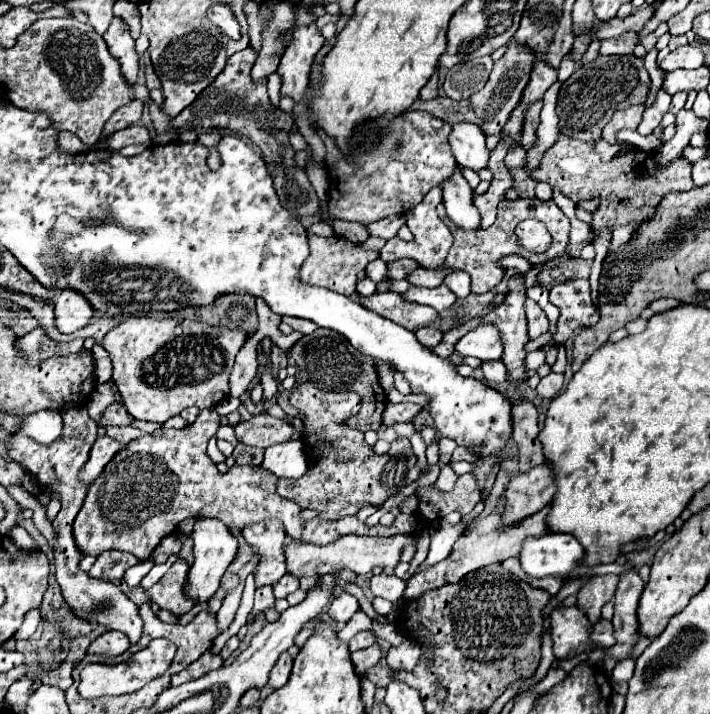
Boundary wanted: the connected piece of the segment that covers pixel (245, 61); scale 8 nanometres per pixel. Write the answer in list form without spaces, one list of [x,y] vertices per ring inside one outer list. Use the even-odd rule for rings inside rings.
[[[252,47],[234,53],[224,71],[204,89],[194,105],[188,105],[178,117],[172,119],[172,127],[182,129],[184,125],[202,125],[202,127],[220,127],[230,129],[236,135],[246,135],[254,145],[262,149],[262,157],[266,159],[266,167],[270,177],[274,179],[274,189],[284,209],[290,211],[296,219],[316,215],[320,211],[318,197],[306,177],[306,169],[298,167],[294,161],[294,149],[288,141],[288,133],[292,129],[290,113],[284,113],[280,107],[270,105],[270,97],[266,93],[266,77],[260,83],[252,81],[250,69],[256,61],[256,53]]]

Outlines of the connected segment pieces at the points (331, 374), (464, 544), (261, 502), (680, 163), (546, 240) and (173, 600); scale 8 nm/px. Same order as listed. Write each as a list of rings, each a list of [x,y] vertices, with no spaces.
[[[316,329],[310,335],[304,335],[292,349],[286,351],[288,363],[296,367],[296,383],[310,381],[320,389],[350,389],[362,397],[362,409],[358,415],[350,417],[346,425],[360,431],[378,429],[382,425],[382,411],[386,407],[386,395],[380,387],[374,359],[358,353],[344,335],[332,329]]]
[[[542,509],[542,513],[534,513],[534,517],[526,517],[526,521],[522,521],[522,525],[516,525],[512,529],[504,529],[502,523],[500,523],[500,513],[494,513],[494,515],[488,515],[484,519],[480,519],[476,525],[472,525],[468,529],[468,533],[464,533],[452,547],[452,553],[428,567],[428,569],[422,569],[418,571],[416,575],[410,577],[410,581],[406,583],[406,591],[404,591],[404,597],[406,599],[414,599],[414,597],[420,597],[422,593],[430,591],[430,589],[438,589],[438,587],[444,587],[448,583],[458,583],[464,575],[468,575],[470,571],[476,571],[476,569],[482,569],[482,567],[488,567],[492,563],[502,563],[504,559],[508,557],[518,557],[518,549],[522,545],[522,541],[526,537],[540,537],[540,535],[546,535],[546,509]]]
[[[214,408],[202,409],[196,423],[192,423],[186,429],[166,429],[166,431],[156,431],[152,435],[142,435],[134,441],[130,441],[112,461],[110,465],[106,465],[106,469],[100,473],[100,477],[94,481],[94,485],[90,485],[86,501],[80,509],[80,513],[76,515],[74,521],[74,541],[76,547],[80,549],[82,555],[100,555],[102,551],[108,549],[118,549],[118,551],[128,551],[132,555],[136,555],[140,561],[146,561],[152,551],[156,549],[156,545],[166,537],[172,535],[178,527],[180,521],[194,517],[216,517],[220,519],[224,525],[228,527],[236,527],[236,529],[244,529],[246,525],[254,523],[254,521],[262,521],[266,517],[278,517],[290,539],[294,541],[310,541],[316,545],[326,545],[330,541],[336,541],[342,535],[360,535],[360,536],[380,536],[387,537],[396,534],[411,534],[417,530],[417,519],[413,514],[402,513],[395,518],[391,526],[377,524],[368,527],[364,523],[358,521],[356,515],[346,515],[338,521],[322,521],[318,517],[310,519],[310,521],[300,521],[300,507],[290,501],[284,499],[276,493],[276,477],[262,469],[262,467],[238,467],[234,465],[228,473],[220,473],[216,469],[216,463],[208,457],[206,448],[211,437],[213,437],[220,427],[220,417]]]
[[[638,104],[631,105],[626,110],[615,111],[612,119],[605,125],[602,139],[610,144],[622,146],[620,153],[610,163],[602,163],[596,153],[588,153],[588,149],[584,149],[582,141],[562,135],[558,145],[554,145],[546,151],[546,157],[542,159],[542,169],[538,169],[538,177],[534,177],[534,179],[544,181],[552,187],[558,187],[574,203],[578,203],[582,199],[590,199],[590,197],[600,197],[602,205],[598,207],[598,213],[592,213],[592,217],[594,217],[592,229],[602,229],[606,225],[618,227],[618,225],[626,225],[630,221],[642,223],[642,221],[650,219],[656,213],[656,205],[658,205],[658,199],[662,199],[662,195],[672,193],[672,191],[688,191],[692,187],[692,177],[690,177],[692,165],[688,159],[680,157],[666,169],[658,171],[656,155],[644,153],[637,147],[631,148],[627,143],[617,140],[618,130],[637,129],[645,109],[644,104]]]
[[[527,219],[519,223],[514,231],[518,245],[530,253],[544,253],[550,249],[552,235],[544,224],[536,219]]]
[[[178,559],[168,573],[146,593],[150,595],[150,601],[158,603],[160,609],[166,609],[170,613],[188,613],[192,605],[186,601],[186,595],[182,593],[182,585],[186,583],[188,563],[184,559]]]

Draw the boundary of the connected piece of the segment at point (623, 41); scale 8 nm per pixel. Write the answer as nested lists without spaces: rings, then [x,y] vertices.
[[[624,33],[618,39],[606,39],[602,41],[600,55],[628,55],[634,51],[638,39],[636,33]]]

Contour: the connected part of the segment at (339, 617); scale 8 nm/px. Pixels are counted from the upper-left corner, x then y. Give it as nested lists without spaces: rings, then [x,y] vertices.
[[[340,593],[330,603],[330,617],[340,623],[348,623],[356,611],[358,611],[358,601],[356,601],[356,597],[352,597],[348,593]]]

